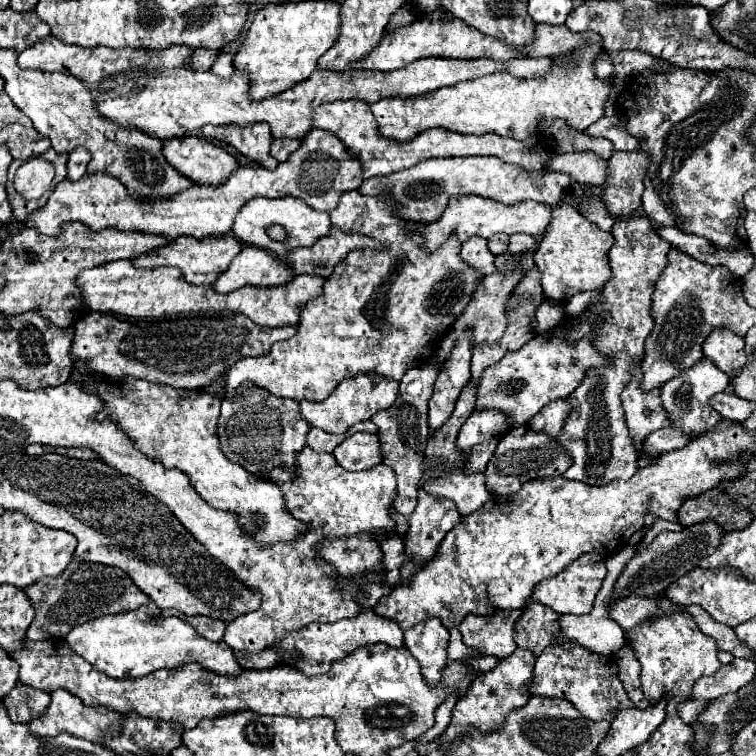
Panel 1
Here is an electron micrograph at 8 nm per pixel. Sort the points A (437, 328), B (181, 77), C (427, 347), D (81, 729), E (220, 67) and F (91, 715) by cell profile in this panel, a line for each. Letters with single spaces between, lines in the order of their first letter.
A C
B
D F
E

